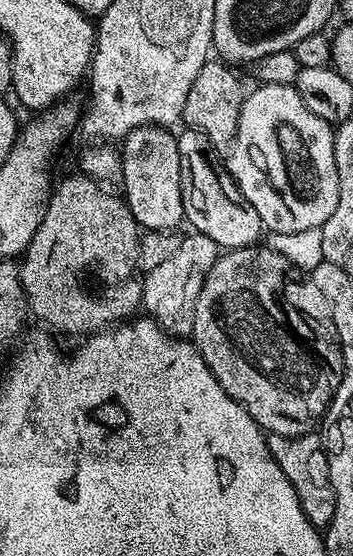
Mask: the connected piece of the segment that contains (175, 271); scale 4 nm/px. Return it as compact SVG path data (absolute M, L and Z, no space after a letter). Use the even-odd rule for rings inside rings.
M187 232L182 242L175 244L170 257L158 267L145 270L142 279L142 304L145 316L155 321L163 333L179 339L186 339L194 331L194 308L196 299L204 287L208 271L218 262L220 250L208 235Z

